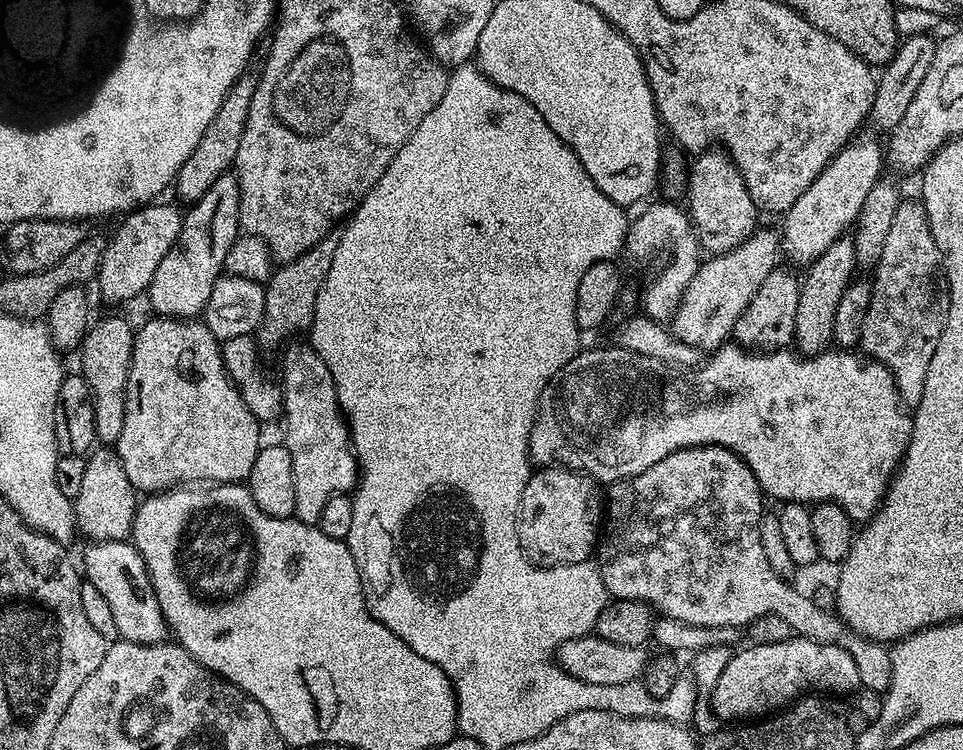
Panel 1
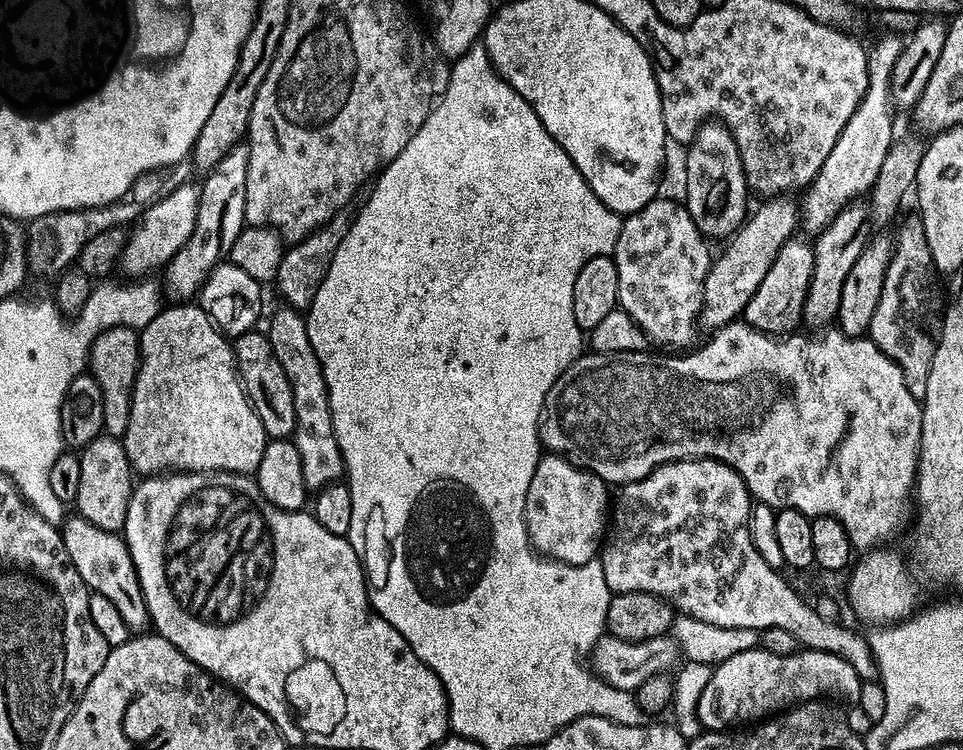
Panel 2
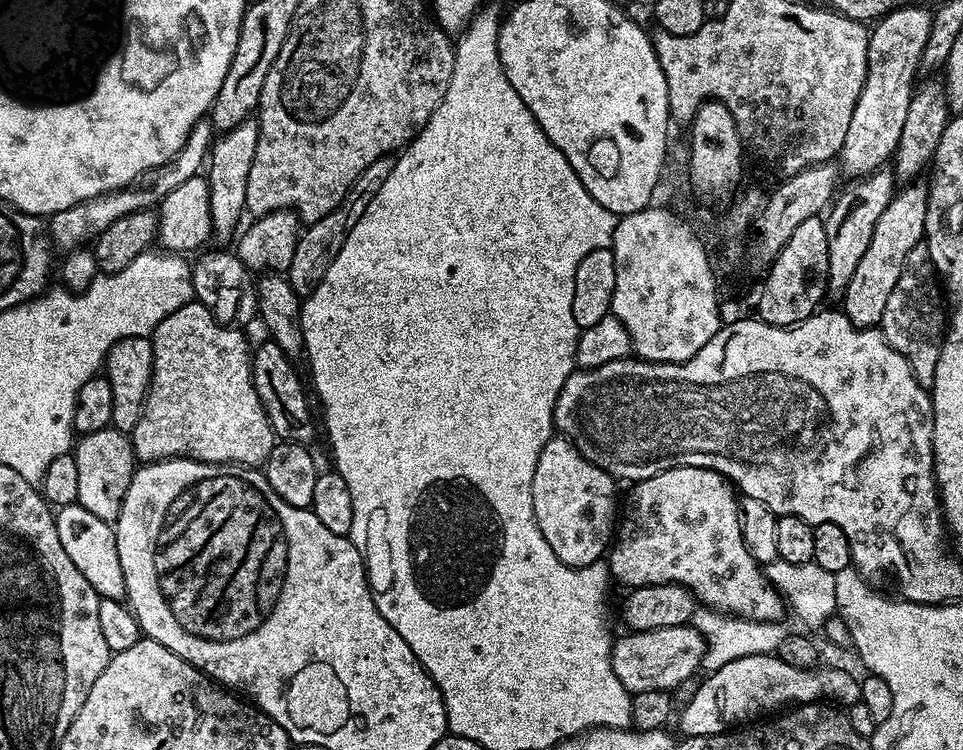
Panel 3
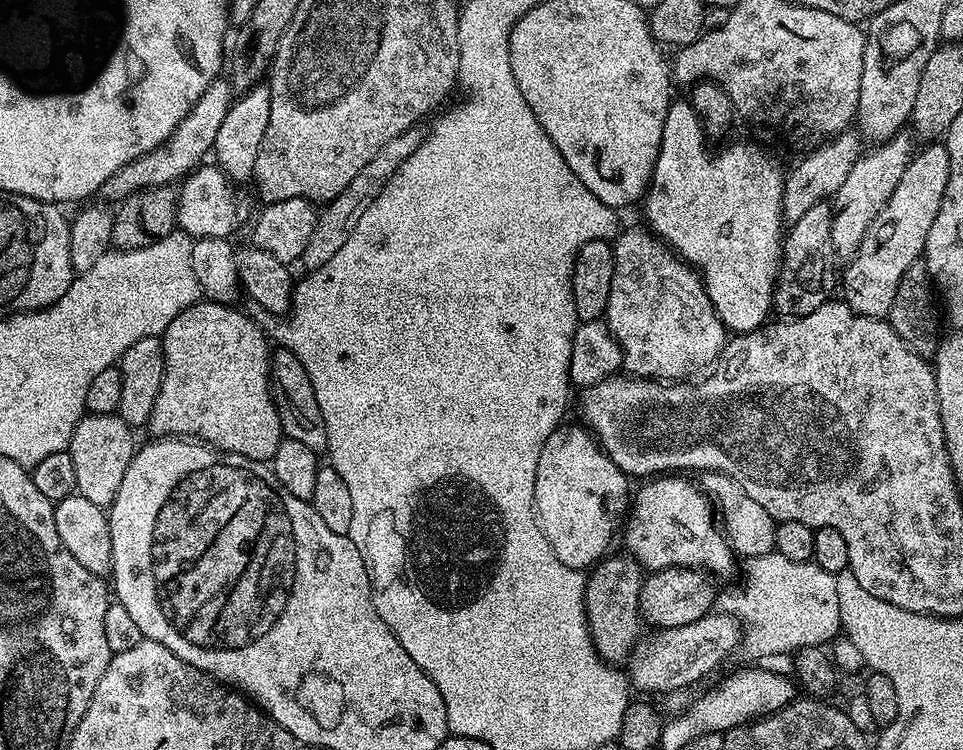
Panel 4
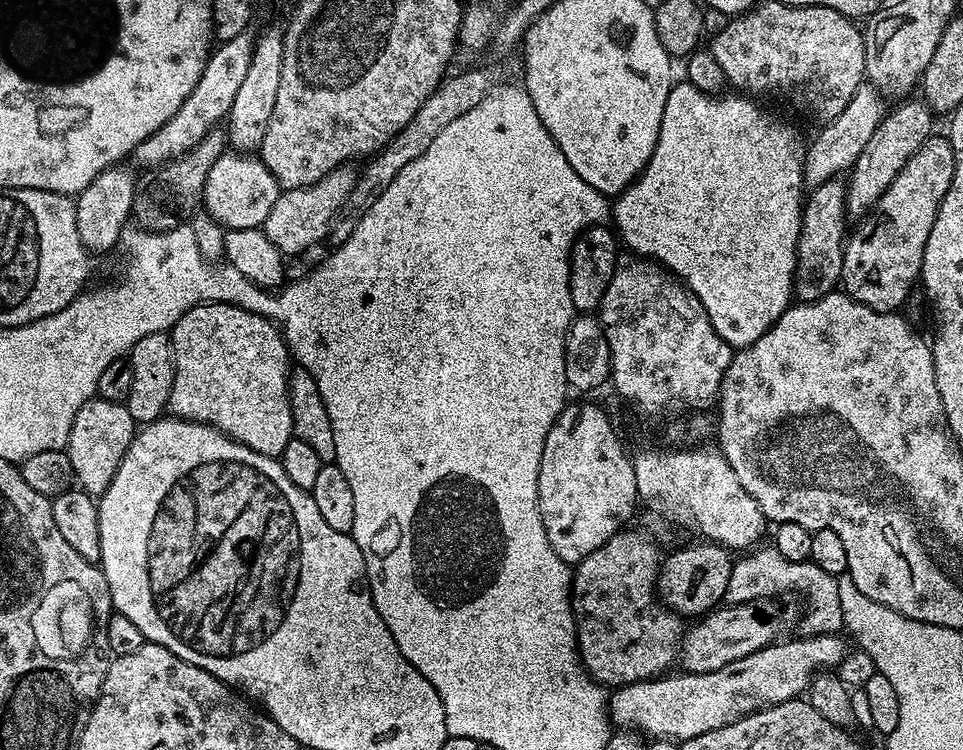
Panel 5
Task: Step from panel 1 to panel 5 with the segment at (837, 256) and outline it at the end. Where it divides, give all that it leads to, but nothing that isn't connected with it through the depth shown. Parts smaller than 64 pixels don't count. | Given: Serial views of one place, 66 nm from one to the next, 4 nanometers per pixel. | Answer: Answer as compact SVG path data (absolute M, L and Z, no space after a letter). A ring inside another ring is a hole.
M908 98L897 103L900 105L893 112L891 109L881 119L870 142L866 142L862 154L858 154L846 180L848 186L846 212L849 217L863 218L867 216L878 202L878 198L882 198L882 194L886 194L886 190L890 186L890 182L894 182L898 170L902 170L902 166L906 166L906 162L910 162L910 158L914 158L918 146L922 146L929 136L933 135L934 113L932 109L924 103L923 99L912 99Z

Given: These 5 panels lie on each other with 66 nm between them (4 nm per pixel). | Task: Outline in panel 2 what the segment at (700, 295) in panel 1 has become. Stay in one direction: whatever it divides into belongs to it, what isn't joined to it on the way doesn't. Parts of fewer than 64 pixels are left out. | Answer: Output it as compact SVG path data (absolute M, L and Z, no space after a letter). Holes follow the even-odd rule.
M781 194L763 201L760 209L753 211L745 219L741 228L727 241L721 256L717 255L708 267L708 277L704 283L704 305L700 307L699 323L715 330L743 317L746 302L754 298L754 290L758 290L762 278L766 278L766 270L774 266L774 258L778 258L778 250L787 240L793 239L798 232L798 204L795 199Z

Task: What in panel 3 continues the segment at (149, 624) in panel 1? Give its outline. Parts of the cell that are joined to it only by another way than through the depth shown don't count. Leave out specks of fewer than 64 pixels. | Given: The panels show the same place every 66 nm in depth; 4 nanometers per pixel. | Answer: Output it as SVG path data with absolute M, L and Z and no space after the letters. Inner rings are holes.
M68 504L57 509L55 526L62 550L69 555L74 566L90 582L103 599L123 601L125 599L125 574L119 561L115 527L102 518L95 517L81 504Z

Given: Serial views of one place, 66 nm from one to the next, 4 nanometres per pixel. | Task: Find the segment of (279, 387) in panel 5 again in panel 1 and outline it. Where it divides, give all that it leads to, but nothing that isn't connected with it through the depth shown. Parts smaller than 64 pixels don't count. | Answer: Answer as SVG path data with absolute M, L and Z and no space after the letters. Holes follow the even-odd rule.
M174 316L151 317L153 320L145 322L141 328L137 327L132 341L132 361L130 374L126 382L126 419L122 421L122 434L118 434L118 442L114 451L122 462L122 470L126 470L126 478L130 478L132 487L140 494L155 494L167 492L169 488L188 486L193 482L211 482L212 484L238 484L247 481L250 470L254 466L254 458L260 453L262 439L260 440L261 421L252 413L249 401L245 399L239 388L233 384L222 362L220 353L221 341L199 319L177 318Z

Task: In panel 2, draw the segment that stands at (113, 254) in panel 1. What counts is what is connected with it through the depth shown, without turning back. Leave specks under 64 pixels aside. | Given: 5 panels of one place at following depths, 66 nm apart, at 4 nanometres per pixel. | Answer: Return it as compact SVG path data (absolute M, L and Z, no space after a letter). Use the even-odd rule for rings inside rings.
M194 183L180 184L173 192L165 194L161 200L153 202L149 208L143 209L139 220L127 233L124 241L124 252L120 256L119 267L124 268L125 277L144 278L152 271L163 269L186 246L190 234L194 234L194 226L198 218L198 206L200 205L200 189Z

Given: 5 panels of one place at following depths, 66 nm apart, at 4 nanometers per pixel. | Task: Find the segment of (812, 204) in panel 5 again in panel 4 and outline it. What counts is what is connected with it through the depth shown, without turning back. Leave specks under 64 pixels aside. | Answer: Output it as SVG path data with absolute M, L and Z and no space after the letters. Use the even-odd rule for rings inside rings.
M825 202L810 206L802 218L791 221L784 238L784 257L780 259L780 276L772 295L772 307L784 318L814 314L818 306L833 299L832 291L838 288L838 261L834 238L830 236L832 205Z

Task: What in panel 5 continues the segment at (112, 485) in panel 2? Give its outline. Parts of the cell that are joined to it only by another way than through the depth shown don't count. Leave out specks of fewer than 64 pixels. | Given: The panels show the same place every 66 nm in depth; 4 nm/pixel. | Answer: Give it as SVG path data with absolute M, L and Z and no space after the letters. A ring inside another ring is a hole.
M99 398L85 402L82 410L74 414L74 426L70 426L70 438L66 449L70 466L74 466L76 484L93 498L99 498L110 486L137 431L137 422L130 418L127 403L119 404Z

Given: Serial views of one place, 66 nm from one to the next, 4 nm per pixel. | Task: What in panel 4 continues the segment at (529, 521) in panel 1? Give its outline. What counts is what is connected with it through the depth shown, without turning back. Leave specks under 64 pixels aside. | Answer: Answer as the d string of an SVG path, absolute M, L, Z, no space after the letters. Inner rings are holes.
M561 423L552 431L550 438L546 438L546 446L542 446L542 454L538 454L538 474L534 482L536 519L546 534L546 542L550 542L550 550L558 554L562 566L588 570L604 559L609 551L608 543L615 536L617 539L621 531L622 521L630 507L630 480L596 443L595 436L587 427L568 423Z

